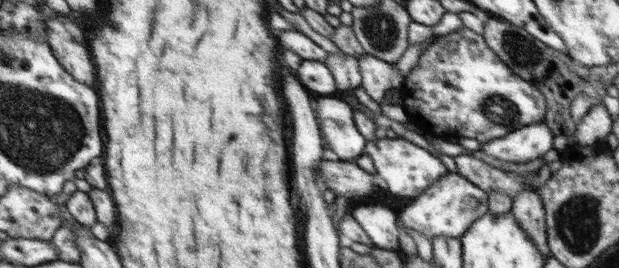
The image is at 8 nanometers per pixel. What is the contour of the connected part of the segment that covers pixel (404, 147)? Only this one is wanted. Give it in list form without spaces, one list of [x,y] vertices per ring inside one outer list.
[[[400,136],[395,139],[385,137],[375,141],[366,141],[364,152],[372,158],[384,190],[395,196],[414,198],[448,172],[437,156]]]

